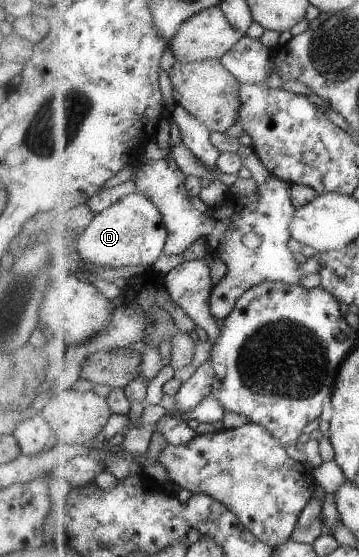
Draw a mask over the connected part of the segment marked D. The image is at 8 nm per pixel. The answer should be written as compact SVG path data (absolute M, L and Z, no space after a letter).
M143 193L125 194L96 215L78 240L79 258L100 269L106 267L151 265L164 254L168 228L161 209Z

